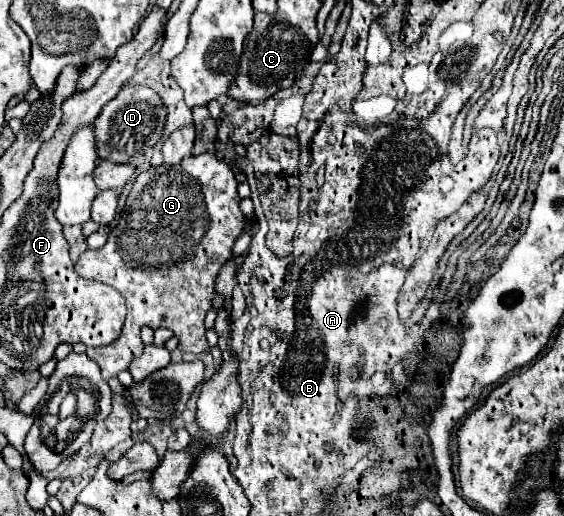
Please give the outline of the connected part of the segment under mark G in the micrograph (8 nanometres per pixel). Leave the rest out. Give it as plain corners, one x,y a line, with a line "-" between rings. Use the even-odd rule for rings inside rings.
216,152
186,156
178,166
156,166
146,172
140,172
134,178
134,186
128,194
122,212
112,222
112,230
108,234
106,244
100,250
86,250
80,256
80,260
76,262
76,274
116,288
124,296
128,306
120,338
104,348
88,348
88,356
92,356
92,360
100,364
104,380
110,380
112,376
118,376
118,372
128,370
128,364
142,354
142,326
170,328
180,340
180,352
198,354
208,350
204,316
212,308
212,296
216,294
214,280
222,264
232,258
230,250
234,240
240,232
248,228
248,222
238,208
240,196
236,186
238,182
234,178
234,170

